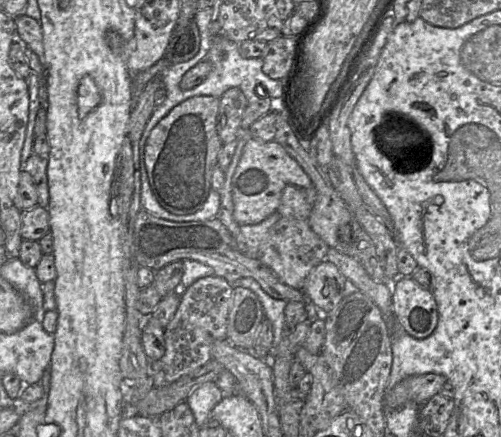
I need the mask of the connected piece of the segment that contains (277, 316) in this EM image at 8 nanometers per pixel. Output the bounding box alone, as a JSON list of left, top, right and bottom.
[231,277,288,350]

